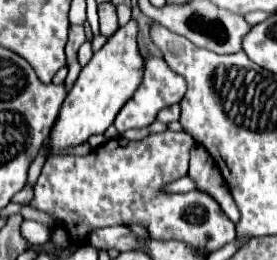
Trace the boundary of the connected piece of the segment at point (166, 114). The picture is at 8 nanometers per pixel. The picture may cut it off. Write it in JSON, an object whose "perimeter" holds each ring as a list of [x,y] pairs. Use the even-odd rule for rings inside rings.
{"perimeter":[[[175,104],[175,106],[169,106],[169,108],[161,110],[161,112],[159,112],[159,116],[157,116],[157,120],[161,120],[161,122],[169,124],[169,122],[175,122],[175,120],[179,120],[179,114],[181,114],[181,110],[179,110],[179,104]]]}

